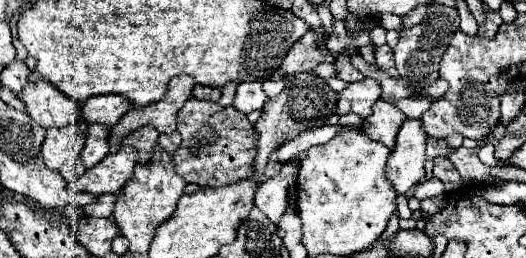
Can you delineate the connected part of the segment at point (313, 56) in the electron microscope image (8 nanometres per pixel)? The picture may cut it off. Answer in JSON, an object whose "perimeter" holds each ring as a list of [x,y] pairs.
{"perimeter":[[[310,29],[289,49],[287,59],[281,63],[279,71],[283,75],[295,75],[295,73],[301,73],[301,71],[313,71],[321,63],[333,63],[335,57],[331,53],[321,51],[315,45],[317,39],[318,34]]]}

